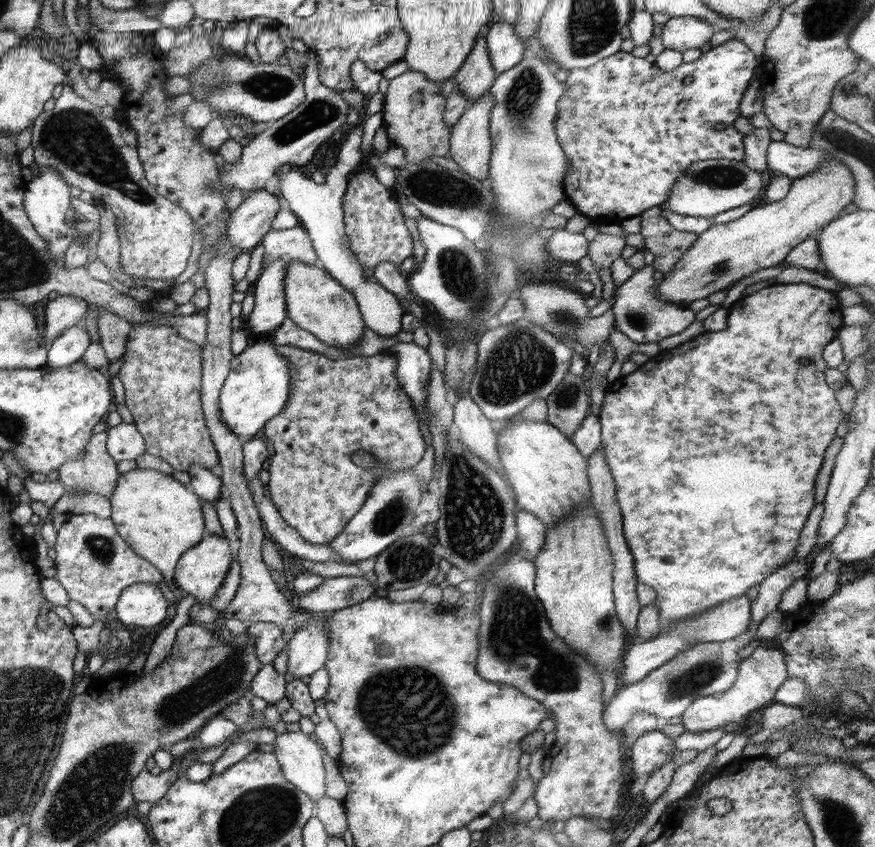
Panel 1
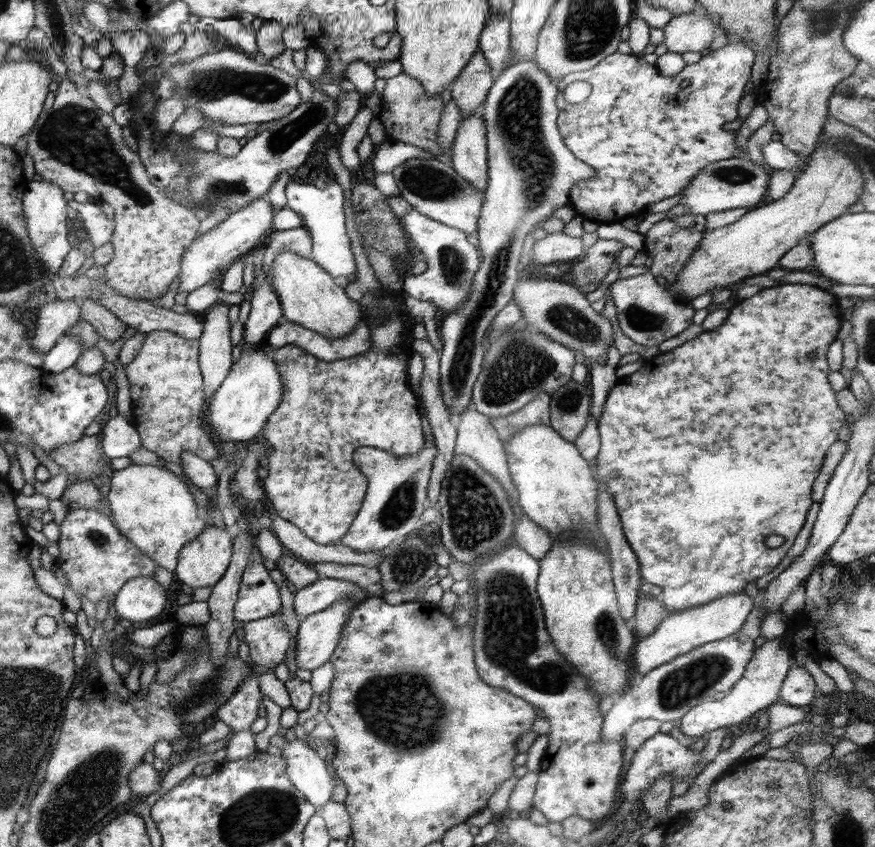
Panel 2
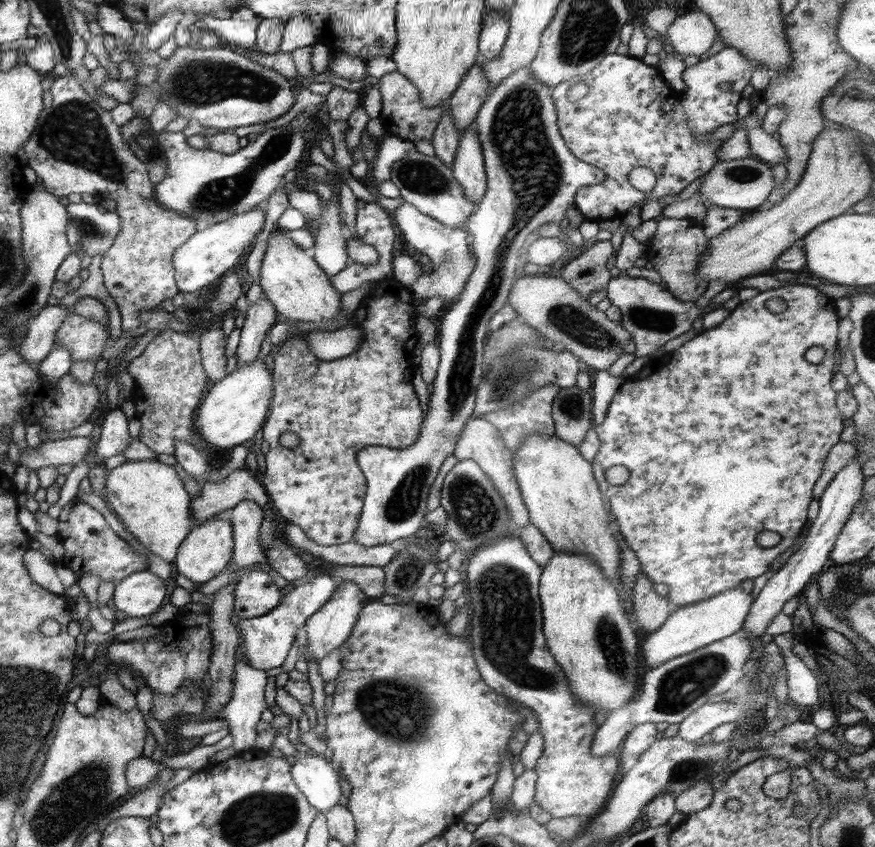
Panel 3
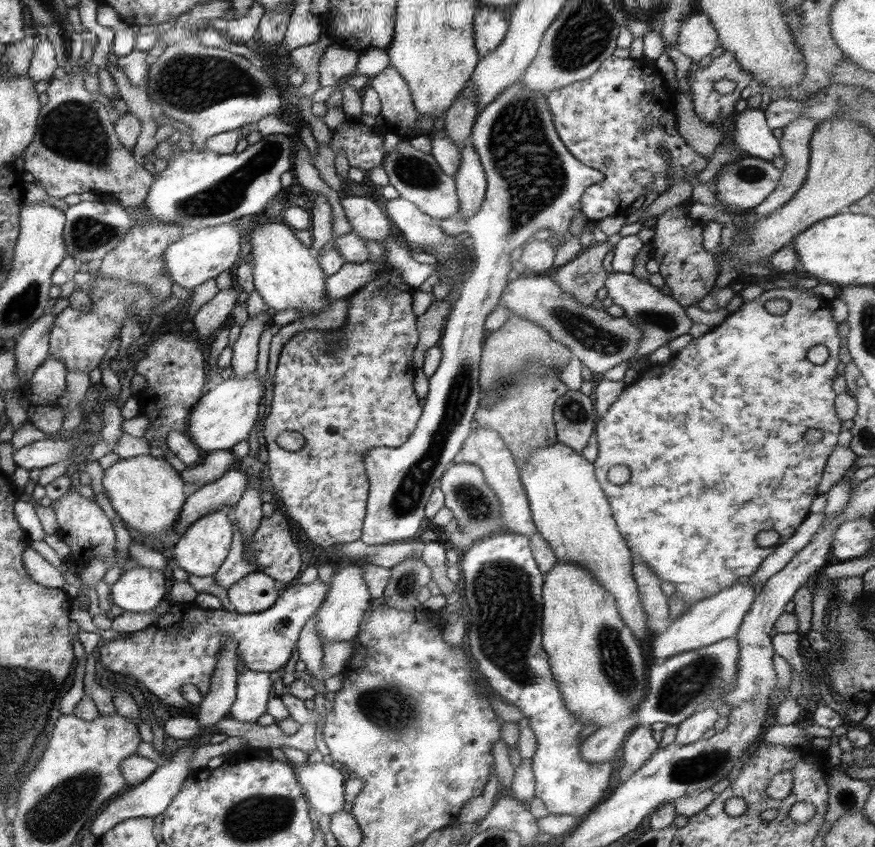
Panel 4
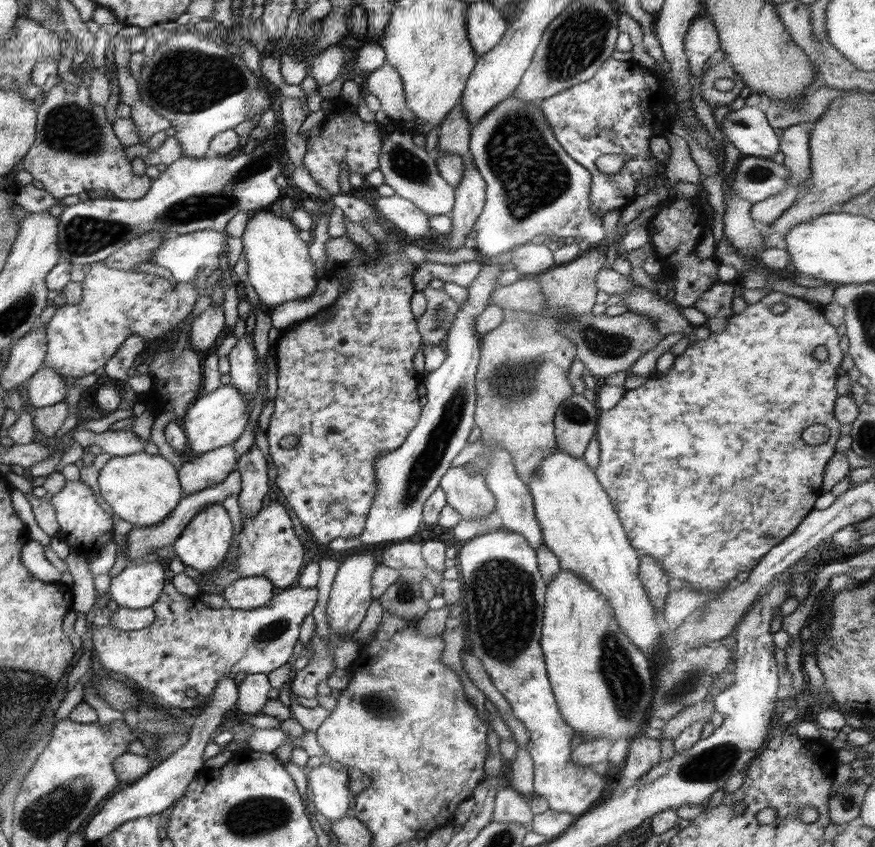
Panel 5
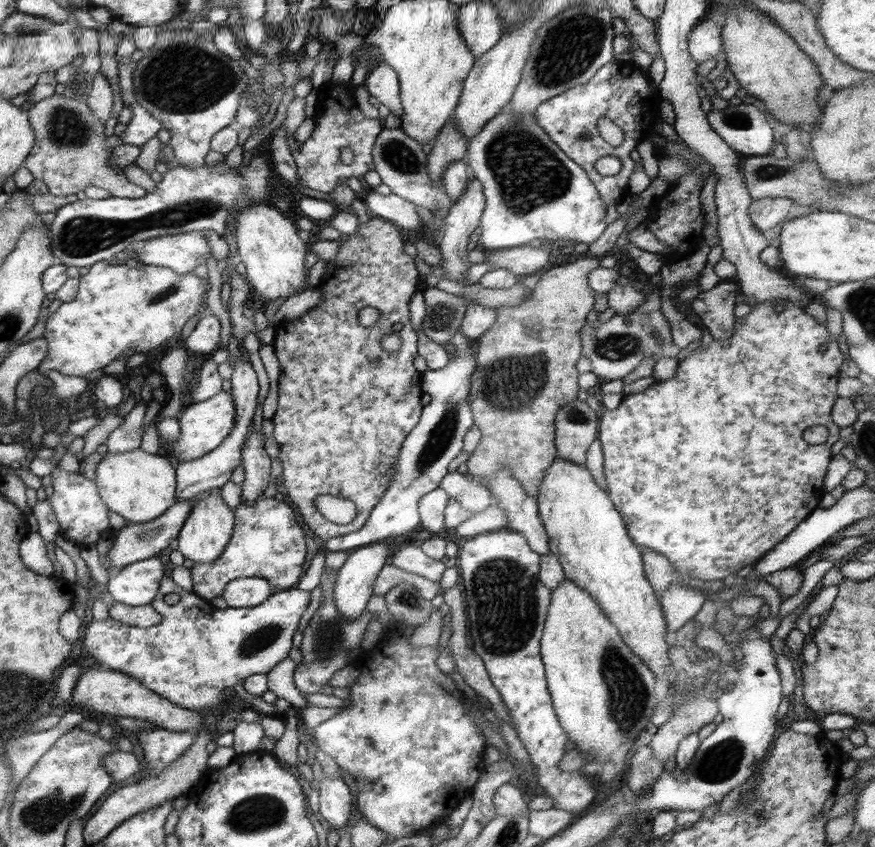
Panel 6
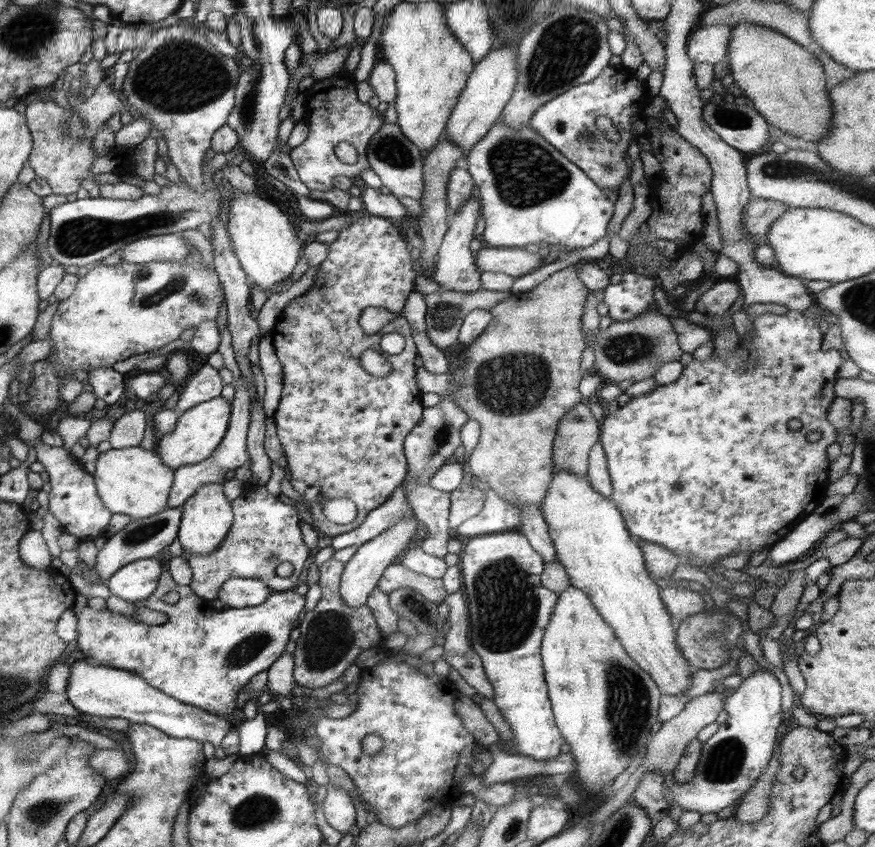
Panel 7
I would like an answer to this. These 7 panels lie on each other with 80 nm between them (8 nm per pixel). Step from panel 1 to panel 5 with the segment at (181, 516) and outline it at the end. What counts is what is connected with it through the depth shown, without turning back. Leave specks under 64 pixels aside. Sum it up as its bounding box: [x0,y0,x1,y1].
[97,452,183,527]

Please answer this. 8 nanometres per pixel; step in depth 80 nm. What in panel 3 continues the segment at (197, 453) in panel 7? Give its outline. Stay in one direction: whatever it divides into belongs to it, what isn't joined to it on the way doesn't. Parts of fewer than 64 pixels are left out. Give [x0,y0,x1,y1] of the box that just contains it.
[193,360,272,449]

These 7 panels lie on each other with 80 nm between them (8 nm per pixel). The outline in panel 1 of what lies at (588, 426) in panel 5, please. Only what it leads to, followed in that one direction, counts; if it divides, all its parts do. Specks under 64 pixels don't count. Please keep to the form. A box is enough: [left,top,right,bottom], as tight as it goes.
[546,373,590,439]

